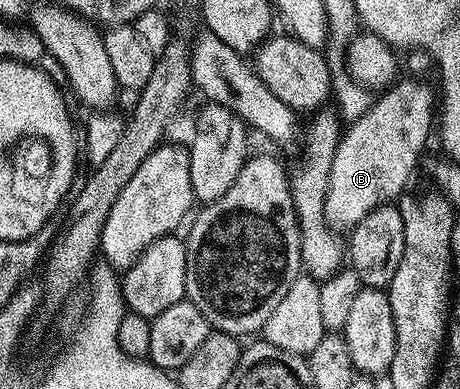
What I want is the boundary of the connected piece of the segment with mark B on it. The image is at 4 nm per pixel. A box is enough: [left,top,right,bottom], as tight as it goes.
[325,76,437,231]

